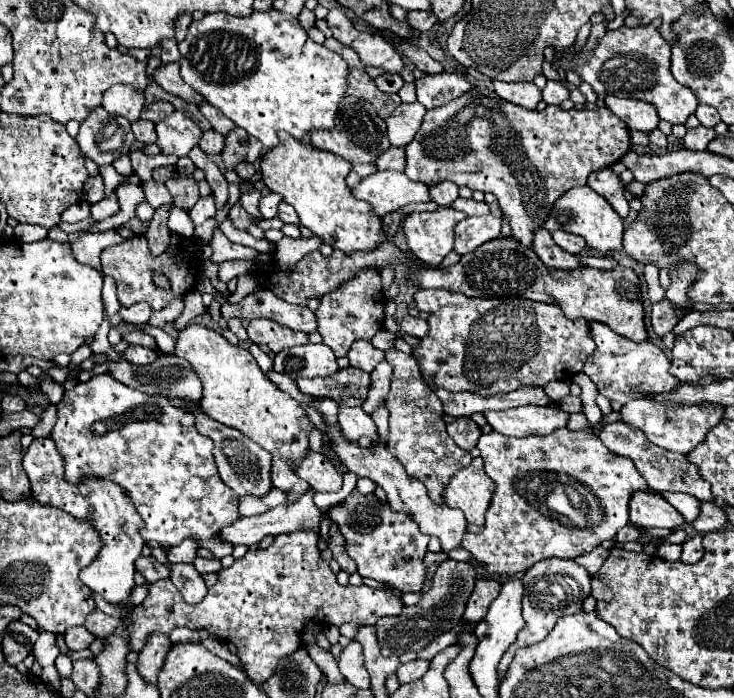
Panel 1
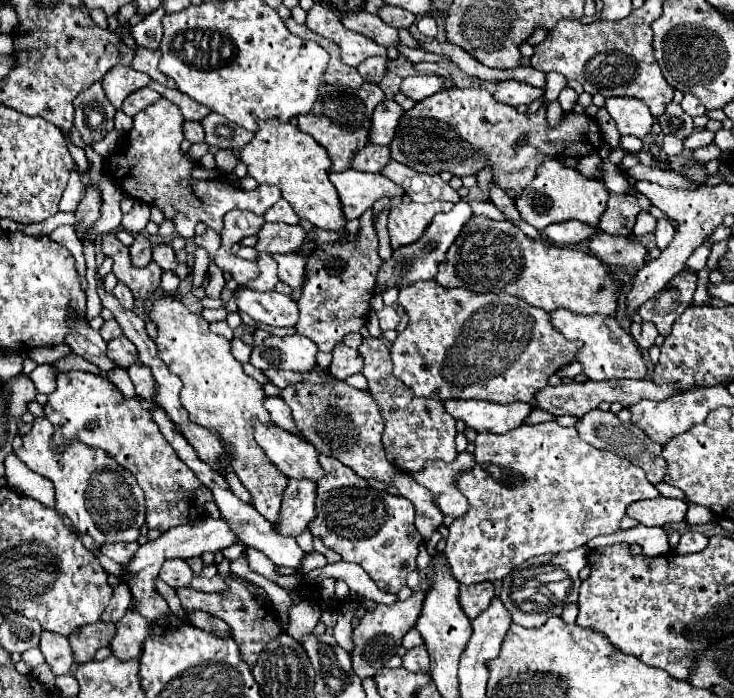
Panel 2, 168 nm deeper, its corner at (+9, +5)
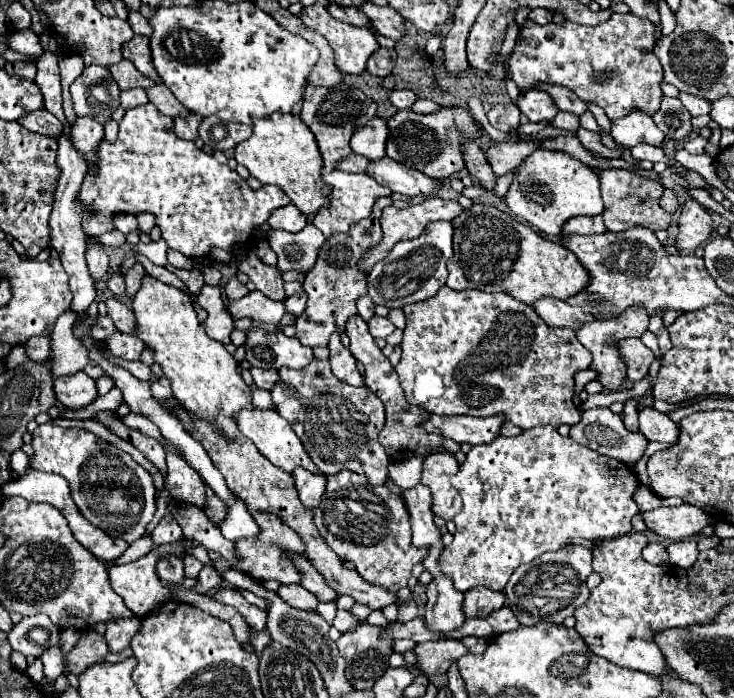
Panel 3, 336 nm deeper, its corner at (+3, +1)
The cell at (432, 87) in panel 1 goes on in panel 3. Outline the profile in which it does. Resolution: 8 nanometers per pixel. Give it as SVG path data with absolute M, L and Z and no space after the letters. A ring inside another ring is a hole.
M392 90L388 100L398 110L404 110L404 108L410 108L416 102L416 94L412 90Z

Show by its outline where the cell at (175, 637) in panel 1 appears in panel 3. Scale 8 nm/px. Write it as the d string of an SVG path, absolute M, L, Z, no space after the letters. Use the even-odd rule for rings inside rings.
M174 542L174 544L164 544L164 546L158 546L154 548L150 554L146 554L144 558L136 560L136 562L130 562L130 564L116 564L108 570L108 576L110 576L110 582L112 582L112 588L118 596L122 596L124 604L136 614L136 616L146 616L150 610L158 608L162 602L166 602L168 598L172 598L172 592L168 586L164 586L160 582L160 578L156 576L156 560L162 556L162 554L178 554L178 556L184 556L184 548L182 544Z

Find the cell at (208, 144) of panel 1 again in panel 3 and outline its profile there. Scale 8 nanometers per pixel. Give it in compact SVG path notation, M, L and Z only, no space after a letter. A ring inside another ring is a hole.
M188 114L188 116L176 116L174 118L174 132L182 140L196 140L198 138L198 126L202 118L198 114Z

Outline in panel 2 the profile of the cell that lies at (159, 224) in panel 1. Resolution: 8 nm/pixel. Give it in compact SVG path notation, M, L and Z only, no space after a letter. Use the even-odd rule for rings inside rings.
M138 234L134 238L134 244L130 246L130 256L132 256L132 264L134 266L146 266L152 260L152 244L146 236Z

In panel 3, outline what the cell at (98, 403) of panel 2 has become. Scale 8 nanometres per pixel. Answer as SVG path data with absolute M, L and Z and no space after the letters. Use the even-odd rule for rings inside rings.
M84 372L60 376L54 380L54 394L66 408L84 408L96 400L96 382Z

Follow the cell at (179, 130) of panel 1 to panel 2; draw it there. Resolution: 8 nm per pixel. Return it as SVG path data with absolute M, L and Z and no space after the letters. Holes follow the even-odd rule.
M160 98L134 116L132 132L124 138L124 144L108 158L108 174L114 176L120 190L134 200L162 208L166 218L174 220L176 234L184 238L194 236L194 226L198 222L204 222L206 226L220 232L222 216L226 212L238 208L262 216L282 198L278 186L260 184L258 188L244 192L222 178L218 170L206 170L200 163L189 160L186 152L180 150L180 144L184 140L182 124L184 118L178 106L166 98Z

